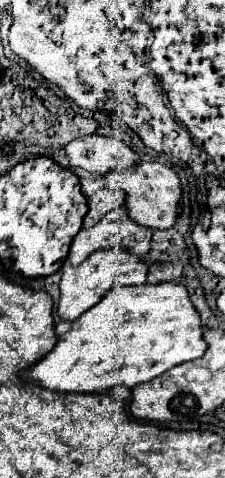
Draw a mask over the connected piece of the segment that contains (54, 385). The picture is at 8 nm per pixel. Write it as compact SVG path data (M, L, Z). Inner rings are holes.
M175 283L113 287L95 307L73 321L73 327L57 339L57 345L37 363L21 371L23 383L33 383L49 391L77 391L77 393L107 393L117 385L135 387L147 383L175 365L203 357L207 343L203 341L201 319L189 301L187 289Z

